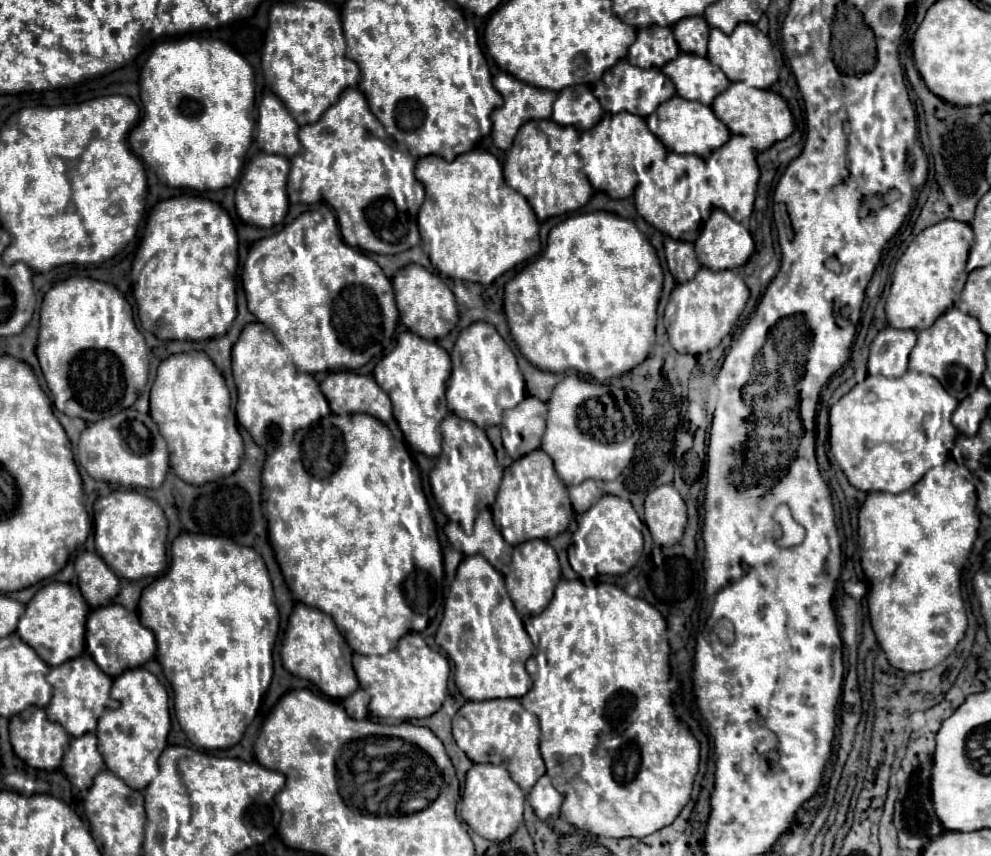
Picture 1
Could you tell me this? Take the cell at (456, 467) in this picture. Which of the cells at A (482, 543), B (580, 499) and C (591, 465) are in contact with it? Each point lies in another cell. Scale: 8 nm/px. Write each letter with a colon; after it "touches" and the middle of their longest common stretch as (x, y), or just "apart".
A: touches (473, 522)
B: apart
C: apart

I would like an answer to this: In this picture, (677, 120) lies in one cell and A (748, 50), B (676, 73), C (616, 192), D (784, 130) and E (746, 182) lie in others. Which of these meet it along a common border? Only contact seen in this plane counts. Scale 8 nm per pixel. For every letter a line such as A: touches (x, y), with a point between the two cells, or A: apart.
A: apart
B: touches (693, 100)
C: touches (651, 131)
D: touches (721, 120)
E: touches (720, 147)

